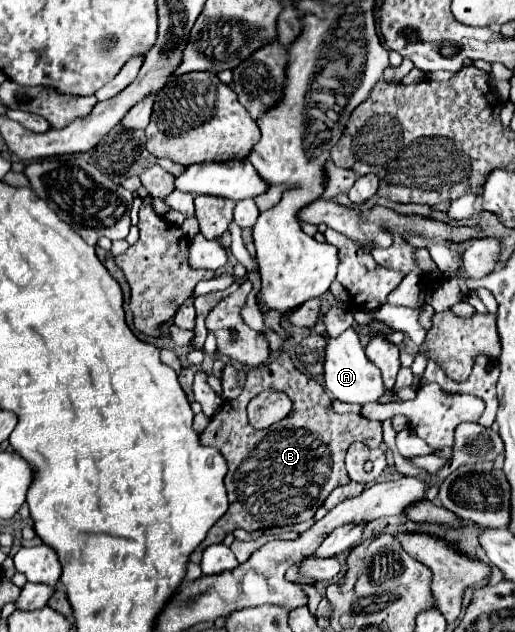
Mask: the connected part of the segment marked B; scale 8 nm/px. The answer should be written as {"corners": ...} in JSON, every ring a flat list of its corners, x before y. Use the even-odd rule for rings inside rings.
{"corners":[[281,352,265,368,253,368,247,374,247,382,245,382,241,396,223,404,221,412,217,416,213,416,209,426,199,434,199,442,205,446,217,448,223,454,223,458,227,460,229,470,225,476,225,486,227,486,227,494,229,494,229,510,217,520,217,524,213,524,213,528,207,532,205,540,189,556,189,560,195,564,201,562,201,554,207,546,223,542,225,534,233,532,235,528,243,528,243,530,251,532,251,530,269,528,269,526,291,526,291,524,299,524,299,522,313,518,315,510,323,504,323,500,327,498,327,494,333,488,337,488,339,484,349,484,349,476,343,466,347,446,353,442,363,442,365,446,375,450,375,448,379,448,383,438,381,438,381,422,371,422,371,420,363,418,361,414,345,414,345,416,335,414,331,408,331,396,327,394,327,390,313,378,299,372,295,368,295,364,291,362,291,358,285,352],[271,388,285,392,293,402,293,410,285,420,277,422,275,426,271,426,267,430,255,430,247,422,245,408,253,396,257,396,259,392,271,390]]}

